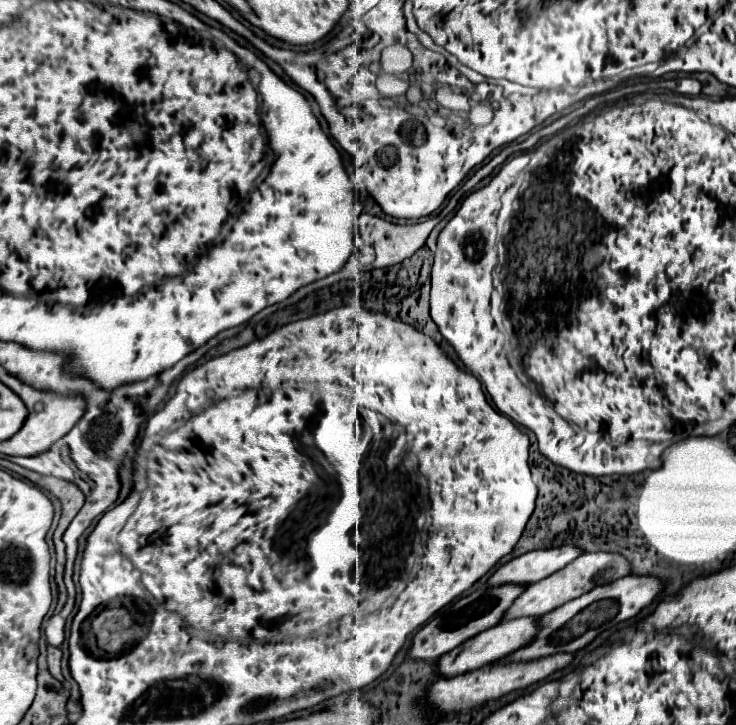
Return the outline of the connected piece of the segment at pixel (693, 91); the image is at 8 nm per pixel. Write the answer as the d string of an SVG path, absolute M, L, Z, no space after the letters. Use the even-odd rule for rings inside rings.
M688 76L680 78L676 92L684 94L684 96L698 96L700 94L700 82L694 78L688 78Z

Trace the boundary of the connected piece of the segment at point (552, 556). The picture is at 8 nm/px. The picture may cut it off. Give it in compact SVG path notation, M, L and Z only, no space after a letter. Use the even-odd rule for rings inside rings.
M556 546L546 550L532 550L522 556L516 556L502 564L490 578L490 586L514 582L514 584L534 584L558 570L562 570L566 564L582 556L580 548L576 546Z

